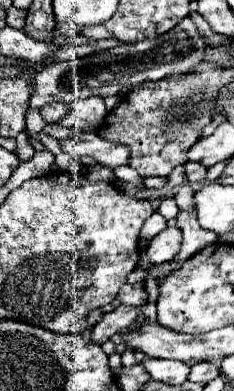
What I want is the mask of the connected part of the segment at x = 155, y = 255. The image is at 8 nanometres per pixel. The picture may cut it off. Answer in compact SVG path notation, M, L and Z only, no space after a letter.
M164 228L160 234L156 234L148 248L146 248L146 254L148 254L148 260L152 264L162 264L162 262L168 262L170 258L174 258L174 254L178 252L182 244L182 232L180 228Z

